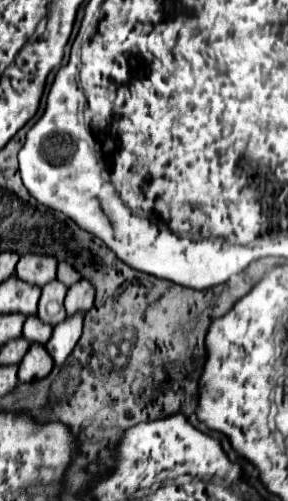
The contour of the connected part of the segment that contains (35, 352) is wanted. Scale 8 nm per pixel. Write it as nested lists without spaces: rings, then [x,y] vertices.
[[[31,344],[29,352],[19,364],[19,382],[27,384],[31,380],[43,380],[43,376],[49,376],[51,370],[53,370],[53,360],[47,354],[45,346]]]

